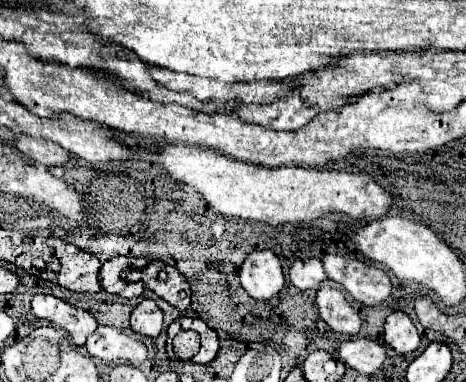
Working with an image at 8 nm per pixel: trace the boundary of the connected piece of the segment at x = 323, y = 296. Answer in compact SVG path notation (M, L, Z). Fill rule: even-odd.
M322 287L318 291L318 311L320 317L336 331L336 333L348 333L348 335L356 335L360 331L362 319L358 315L358 311L346 301L344 293L340 293L338 289L330 289L330 287Z

